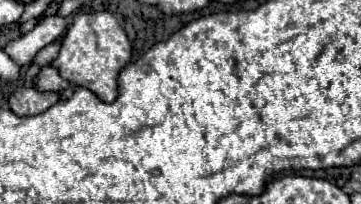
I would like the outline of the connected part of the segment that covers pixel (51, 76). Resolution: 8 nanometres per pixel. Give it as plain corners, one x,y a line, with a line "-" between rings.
46,65
44,73
40,69
40,73
32,79
32,83
34,83
34,89
38,89
38,91
58,91
58,93
70,85
66,79
60,77
60,73
54,65

